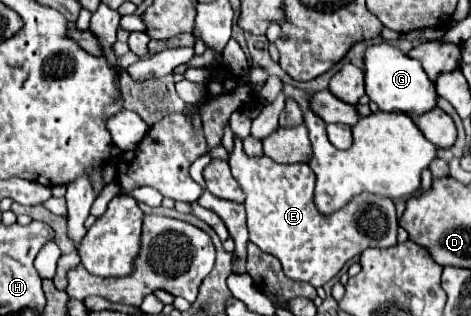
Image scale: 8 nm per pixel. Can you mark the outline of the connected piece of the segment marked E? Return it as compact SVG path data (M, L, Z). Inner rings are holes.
M235 140L235 150L229 156L229 166L233 178L239 182L245 194L245 208L247 208L247 226L249 226L249 240L257 244L263 252L273 254L279 258L281 266L285 268L285 276L299 282L309 282L315 288L329 282L345 262L359 256L365 248L391 248L397 244L397 216L395 204L389 198L373 196L373 194L359 194L347 206L333 212L331 216L323 216L317 212L313 204L313 186L315 174L307 164L277 164L267 156L261 158L247 158L243 152L241 140Z

